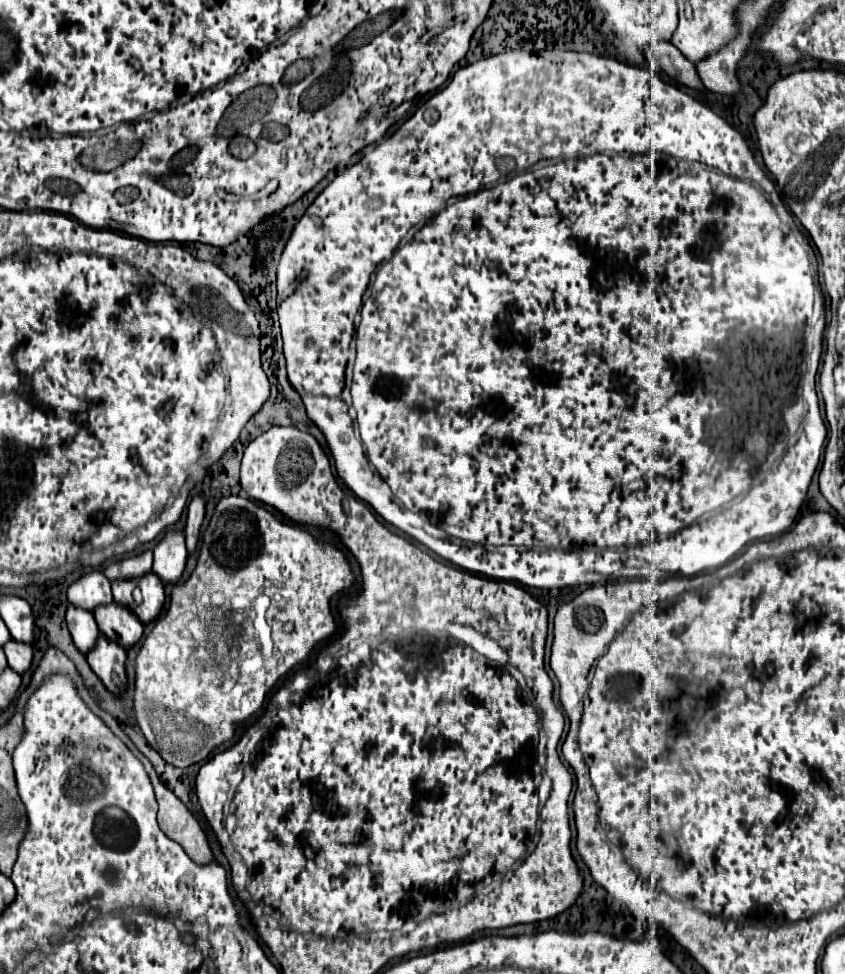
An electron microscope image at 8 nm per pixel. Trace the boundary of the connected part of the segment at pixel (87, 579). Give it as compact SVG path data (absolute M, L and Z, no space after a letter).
M100 571L86 573L68 587L68 601L86 611L94 611L98 605L108 605L112 601L110 581Z

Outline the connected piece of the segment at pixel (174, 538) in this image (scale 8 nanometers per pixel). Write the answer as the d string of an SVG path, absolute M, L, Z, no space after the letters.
M170 531L154 549L154 565L152 571L158 575L162 583L178 583L186 565L186 545L182 531Z

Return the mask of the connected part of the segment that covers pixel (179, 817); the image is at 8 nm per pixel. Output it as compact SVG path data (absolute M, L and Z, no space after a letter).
M144 767L144 769L150 775L150 781L152 781L154 793L156 793L156 801L160 807L158 809L160 829L170 839L180 843L182 849L186 851L186 855L192 861L198 861L198 865L208 865L210 861L214 861L208 841L204 837L204 831L200 829L200 825L192 817L192 813L186 809L186 805L170 789L166 789L162 785L154 767Z

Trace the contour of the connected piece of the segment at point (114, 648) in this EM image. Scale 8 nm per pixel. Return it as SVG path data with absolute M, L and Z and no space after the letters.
M100 635L96 647L86 655L86 659L106 689L116 689L112 685L114 675L126 677L126 651L118 643L108 641L104 635Z

